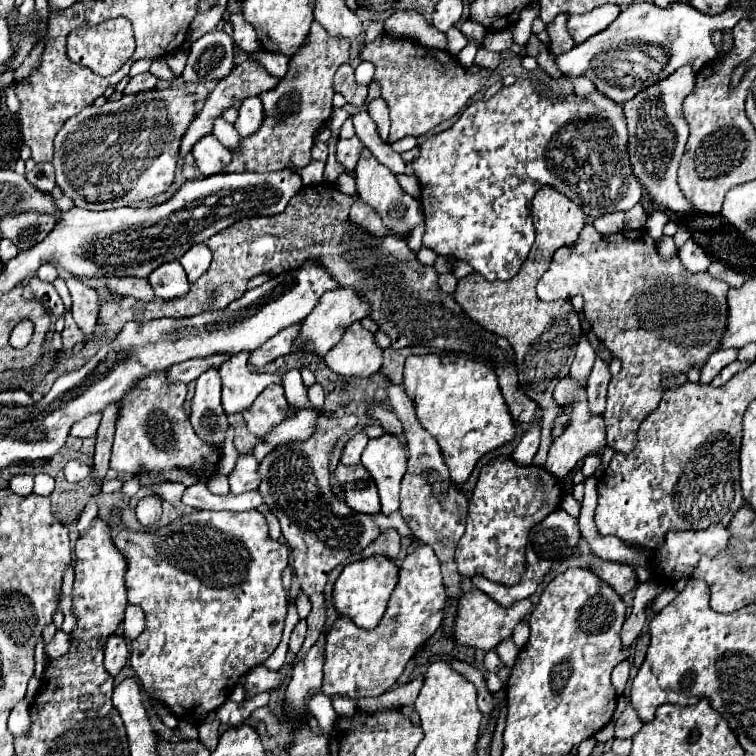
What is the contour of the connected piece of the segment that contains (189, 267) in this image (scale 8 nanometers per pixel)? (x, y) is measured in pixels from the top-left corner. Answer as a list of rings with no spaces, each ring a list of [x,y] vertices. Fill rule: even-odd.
[[[204,244],[192,246],[192,248],[180,258],[180,264],[182,264],[182,268],[186,270],[188,282],[196,282],[196,280],[208,270],[210,260],[212,260],[212,252],[208,250],[208,246],[204,246]]]

